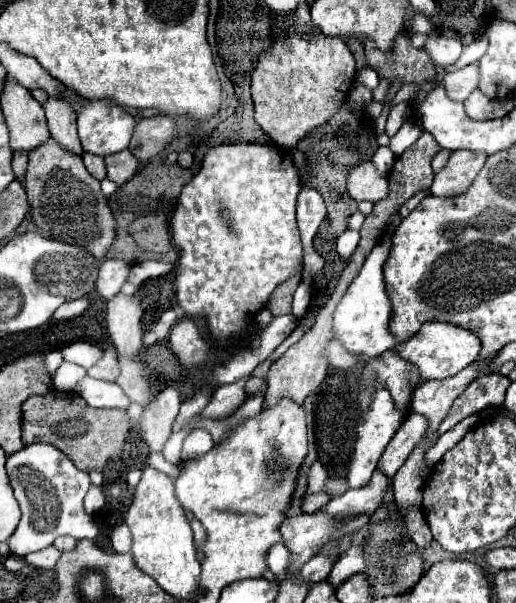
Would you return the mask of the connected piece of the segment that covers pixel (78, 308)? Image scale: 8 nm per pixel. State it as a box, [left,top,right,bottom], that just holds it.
[54,298,90,320]

